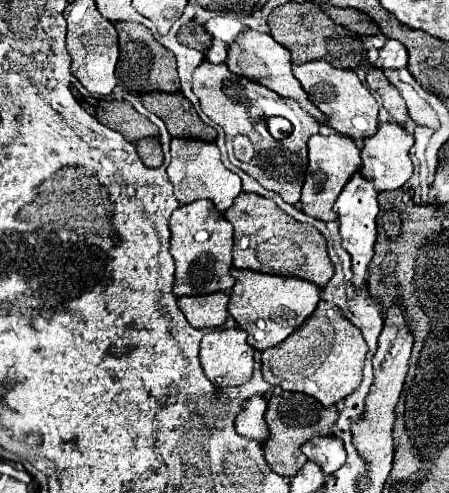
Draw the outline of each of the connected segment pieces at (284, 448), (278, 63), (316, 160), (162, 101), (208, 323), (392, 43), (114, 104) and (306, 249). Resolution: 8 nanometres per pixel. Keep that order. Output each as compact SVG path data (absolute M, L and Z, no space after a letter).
M279 387L273 389L273 395L269 397L267 403L267 413L265 413L265 421L269 425L269 439L267 443L263 443L263 451L265 451L265 459L269 461L271 469L275 469L275 473L283 475L283 477L295 477L297 471L307 463L307 457L303 455L301 447L303 443L307 443L313 437L327 437L331 435L331 427L337 423L337 407L323 407L319 405L317 399L303 395L303 393L291 393L291 391L283 391Z
M245 31L239 35L239 39L229 45L229 57L227 57L227 67L231 69L231 73L235 75L243 75L247 79L253 79L255 83L259 85L265 85L267 89L275 91L277 95L281 97L287 97L287 99L295 99L303 111L311 113L313 119L317 119L317 123L325 123L325 115L315 109L313 101L309 99L309 95L303 91L301 83L295 79L293 71L291 71L291 53L289 49L285 49L283 45L279 45L269 33L259 33L259 31Z
M329 133L329 135L313 135L307 141L309 147L309 167L305 175L305 183L301 189L301 211L305 215L311 215L321 221L335 221L337 213L333 211L333 203L337 201L343 185L349 181L349 177L361 167L361 151L357 149L355 141L351 137L345 137L341 133Z
M147 93L141 97L147 111L161 117L167 125L171 137L185 137L185 139L201 139L213 143L217 133L213 127L201 121L197 111L193 109L191 101L183 93Z
M211 293L197 297L179 297L177 305L187 321L197 329L217 329L227 319L229 293Z
M387 39L385 47L379 51L379 65L383 69L405 69L407 67L407 49L399 41Z
M99 101L97 119L103 125L119 131L131 143L159 135L157 125L153 125L147 117L139 115L129 101Z
M239 193L235 203L225 211L225 219L233 225L233 265L237 269L251 269L269 275L299 277L313 281L323 289L335 273L327 255L327 239L307 223L295 221L275 201L255 193Z

